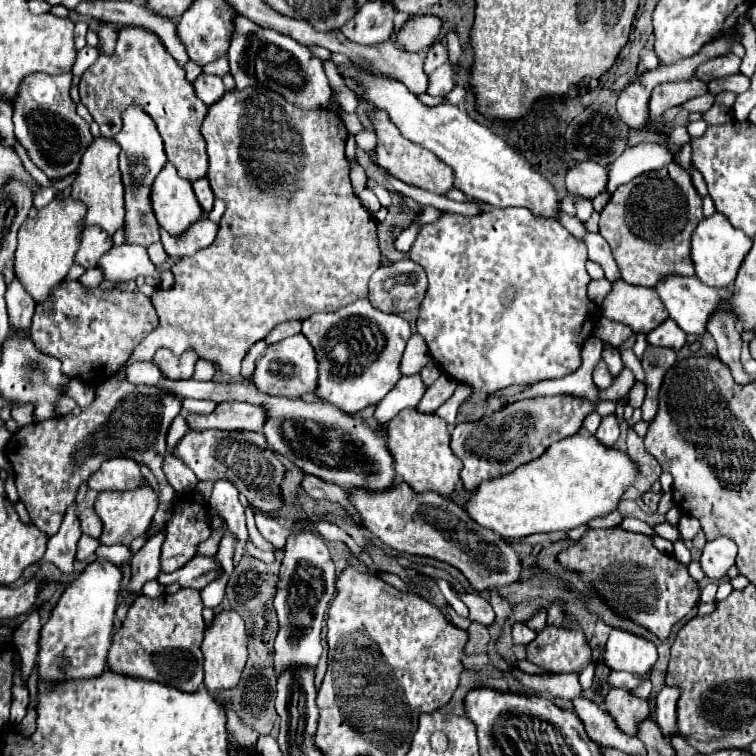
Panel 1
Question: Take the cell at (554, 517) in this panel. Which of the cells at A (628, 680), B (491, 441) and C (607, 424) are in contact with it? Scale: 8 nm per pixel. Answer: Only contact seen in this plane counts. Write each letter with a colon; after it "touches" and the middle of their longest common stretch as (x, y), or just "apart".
A: apart
B: touches (527, 462)
C: touches (603, 442)

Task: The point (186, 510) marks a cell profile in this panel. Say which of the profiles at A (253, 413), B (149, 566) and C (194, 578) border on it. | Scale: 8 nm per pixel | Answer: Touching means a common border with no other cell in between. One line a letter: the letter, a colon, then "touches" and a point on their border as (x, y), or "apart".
A: apart
B: touches (161, 550)
C: touches (178, 568)

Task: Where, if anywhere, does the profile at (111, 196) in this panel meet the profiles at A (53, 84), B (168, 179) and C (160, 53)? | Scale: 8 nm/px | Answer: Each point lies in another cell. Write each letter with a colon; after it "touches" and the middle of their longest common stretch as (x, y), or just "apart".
A: touches (83, 154)
B: apart
C: touches (107, 136)

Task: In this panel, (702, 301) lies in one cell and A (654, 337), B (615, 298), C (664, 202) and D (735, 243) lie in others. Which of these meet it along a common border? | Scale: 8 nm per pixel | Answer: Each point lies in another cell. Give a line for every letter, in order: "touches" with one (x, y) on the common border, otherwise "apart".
A: touches (678, 325)
B: touches (661, 302)
C: touches (671, 273)
D: touches (708, 284)

